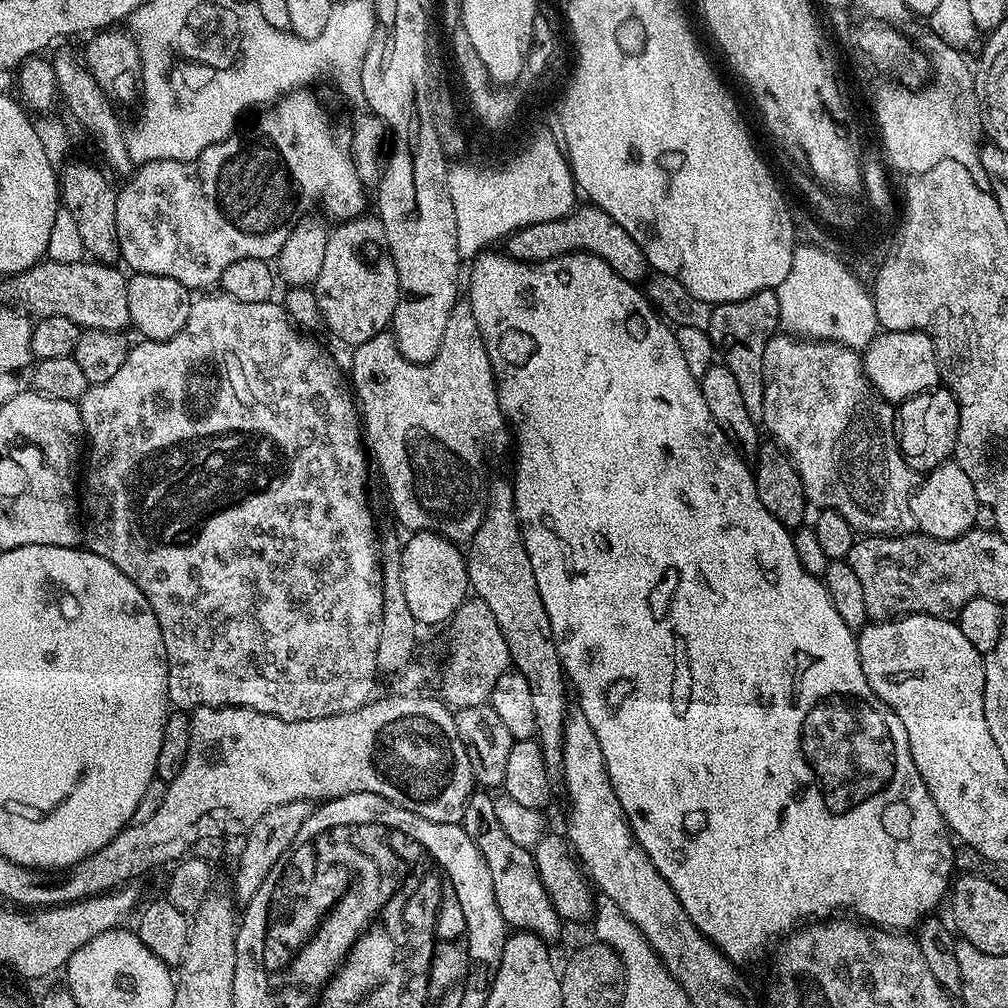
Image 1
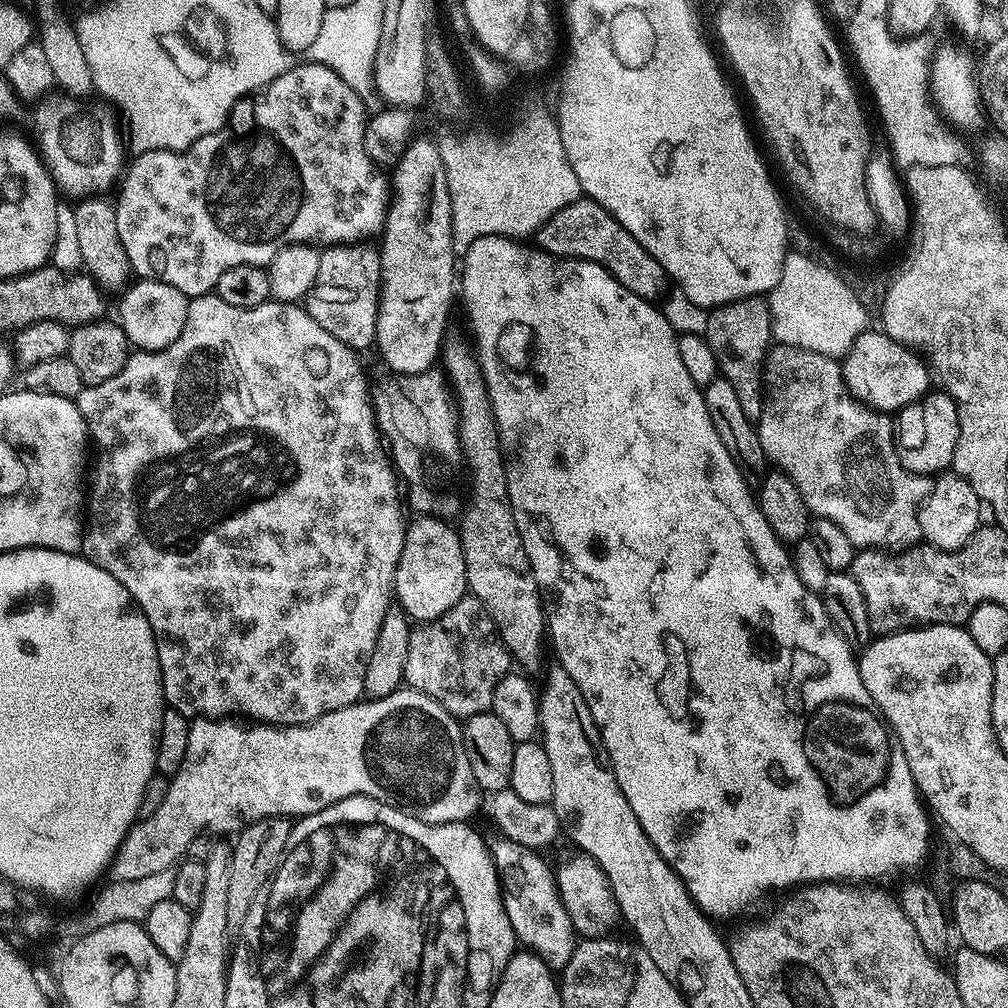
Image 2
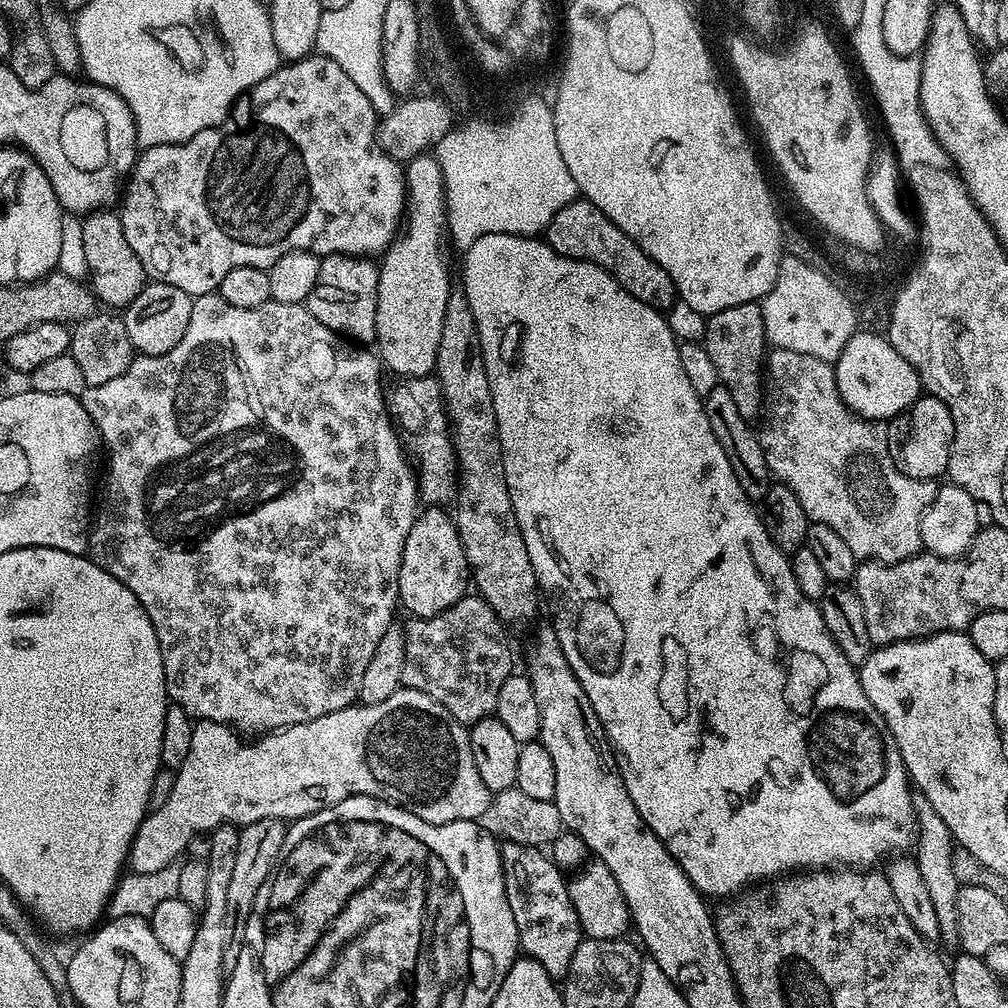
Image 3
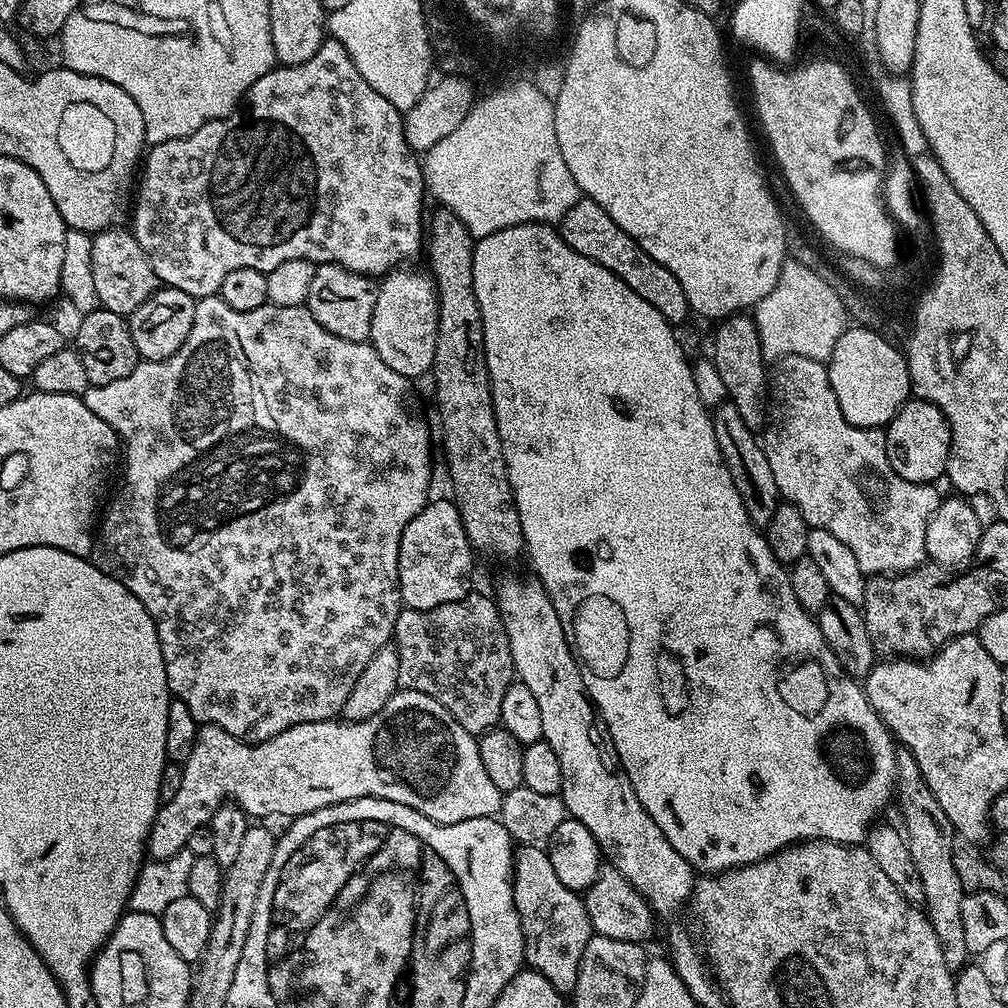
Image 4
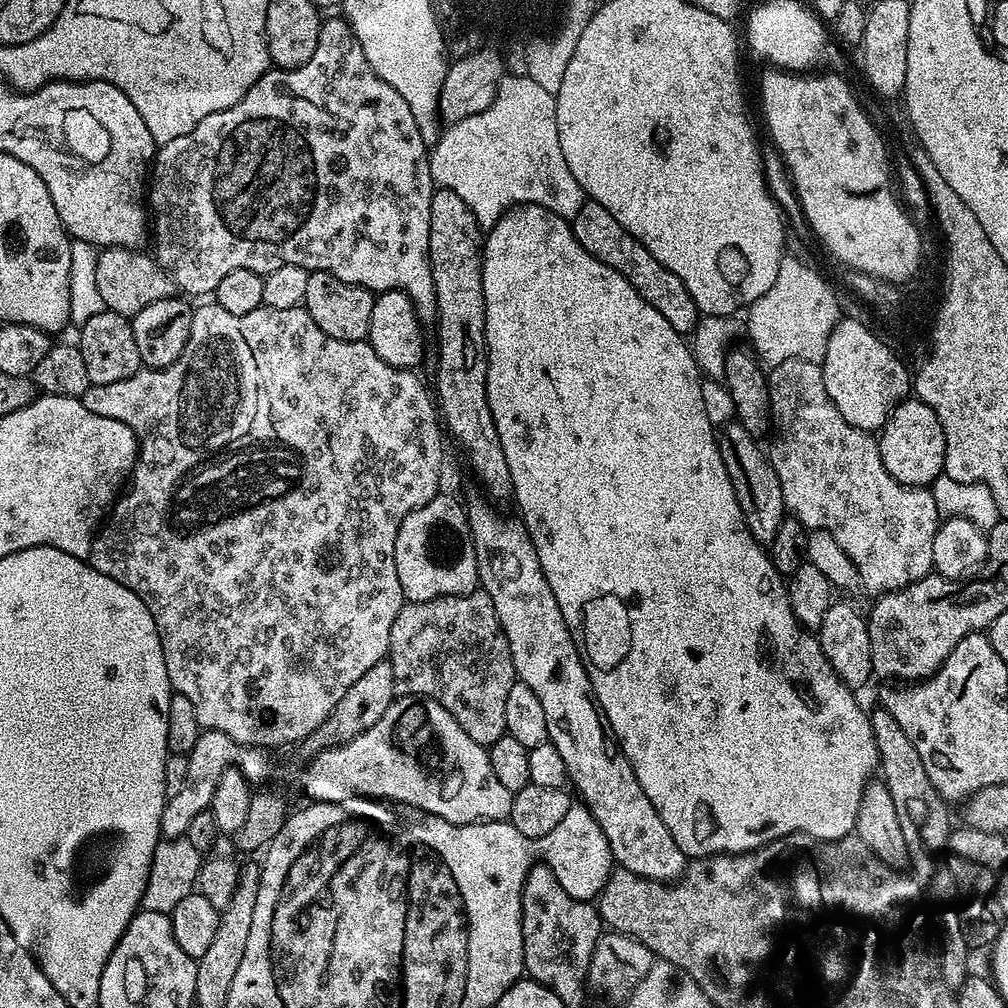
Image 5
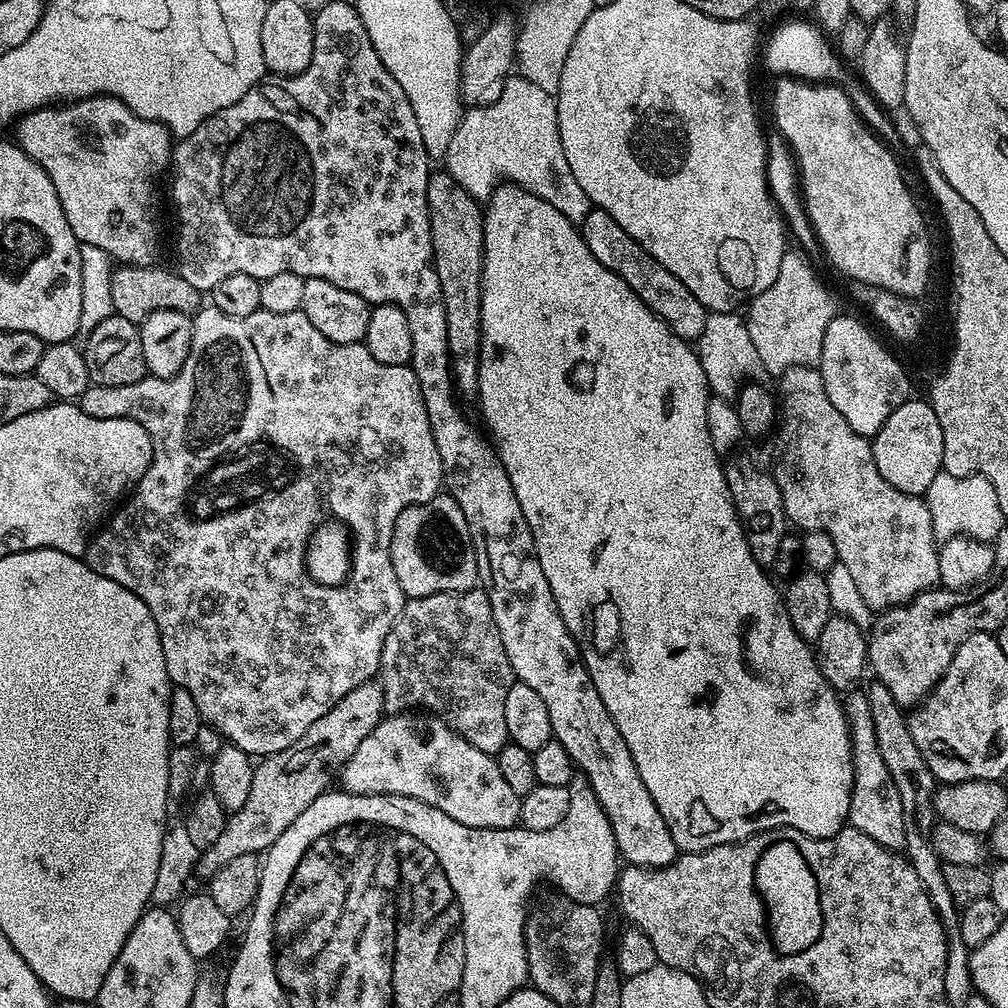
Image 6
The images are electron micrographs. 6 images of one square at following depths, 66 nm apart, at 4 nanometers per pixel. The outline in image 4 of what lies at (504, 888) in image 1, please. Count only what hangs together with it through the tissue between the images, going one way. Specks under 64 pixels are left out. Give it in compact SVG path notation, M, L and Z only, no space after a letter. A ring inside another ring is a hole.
M526 844L515 849L512 861L512 893L514 906L518 910L518 922L522 926L525 965L531 971L542 974L542 978L546 978L546 982L550 982L554 990L571 994L578 982L578 966L582 962L582 954L586 954L586 942L590 942L594 935L581 893L562 886L562 878L558 878L558 870L554 862L550 862L548 852L535 844Z

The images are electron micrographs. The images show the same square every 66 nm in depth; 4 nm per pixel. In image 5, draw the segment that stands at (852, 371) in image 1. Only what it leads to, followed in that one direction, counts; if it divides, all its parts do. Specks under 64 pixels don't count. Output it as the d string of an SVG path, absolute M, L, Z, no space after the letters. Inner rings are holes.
M790 358L771 365L767 378L773 436L766 455L774 466L774 474L778 474L785 509L804 523L805 528L821 528L834 534L838 546L850 554L850 562L856 567L860 587L865 593L893 592L929 575L933 571L934 534L942 523L942 514L931 491L898 482L890 470L882 466L879 439L871 432L850 426L850 422L838 414L838 406L830 402L821 365L802 358Z

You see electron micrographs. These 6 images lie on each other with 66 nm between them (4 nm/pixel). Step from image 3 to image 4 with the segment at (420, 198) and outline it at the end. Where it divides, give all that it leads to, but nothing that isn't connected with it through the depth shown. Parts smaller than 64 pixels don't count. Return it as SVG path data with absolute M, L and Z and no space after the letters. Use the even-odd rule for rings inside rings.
M401 266L379 281L368 340L390 370L409 378L427 377L432 370L438 338L436 286L427 271L411 272L408 268L411 267Z

